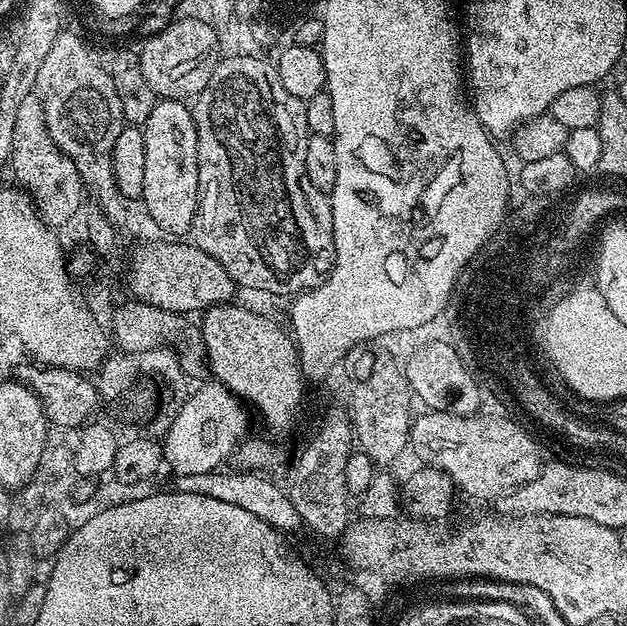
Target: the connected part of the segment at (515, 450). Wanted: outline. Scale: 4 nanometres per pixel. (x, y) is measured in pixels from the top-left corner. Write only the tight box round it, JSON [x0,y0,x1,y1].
[409,410,543,499]

